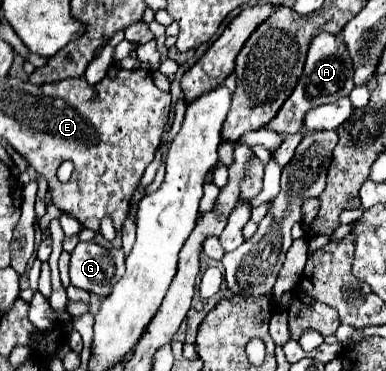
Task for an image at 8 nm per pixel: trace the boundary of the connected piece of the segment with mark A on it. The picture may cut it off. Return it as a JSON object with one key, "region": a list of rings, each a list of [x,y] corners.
{"region":[[[320,33],[312,39],[312,43],[308,47],[304,73],[298,79],[296,89],[284,101],[278,115],[272,119],[272,123],[268,127],[272,131],[280,131],[280,133],[286,133],[286,135],[288,133],[298,133],[300,131],[300,119],[304,119],[308,109],[324,105],[324,103],[334,103],[340,97],[348,95],[352,89],[354,89],[354,67],[352,67],[352,59],[350,59],[350,53],[348,53],[344,41],[338,39],[336,35]]]}

